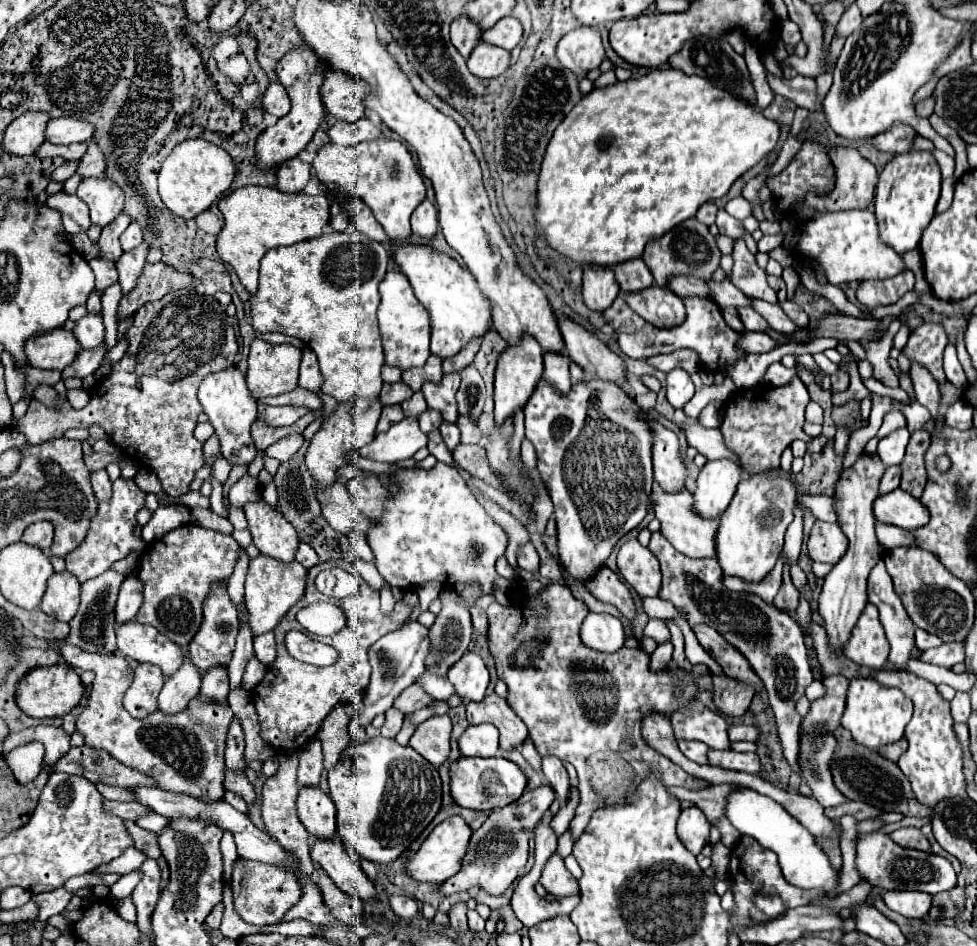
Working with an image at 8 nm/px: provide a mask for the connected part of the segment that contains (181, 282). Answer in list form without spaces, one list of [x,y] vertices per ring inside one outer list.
[[[145,262],[143,272],[137,280],[137,286],[123,294],[117,310],[119,322],[125,320],[127,316],[135,314],[137,308],[141,308],[147,302],[161,300],[165,294],[175,292],[175,290],[191,290],[195,288],[195,276],[191,274],[181,274],[179,270],[173,270],[171,266],[165,266],[165,262]]]

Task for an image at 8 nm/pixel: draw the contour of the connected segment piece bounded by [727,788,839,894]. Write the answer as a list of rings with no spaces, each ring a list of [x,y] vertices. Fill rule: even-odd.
[[[739,788],[727,798],[727,818],[741,834],[755,838],[761,846],[773,850],[779,856],[779,864],[787,882],[799,888],[821,888],[827,894],[837,890],[839,874],[831,868],[829,858],[815,844],[811,832],[803,828],[791,814],[787,814],[787,810],[775,800],[761,796],[751,788]]]

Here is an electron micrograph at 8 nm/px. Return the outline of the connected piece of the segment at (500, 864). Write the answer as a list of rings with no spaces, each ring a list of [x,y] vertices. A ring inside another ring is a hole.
[[[543,782],[539,788],[525,792],[517,802],[511,802],[505,808],[495,808],[489,814],[489,818],[483,822],[483,826],[473,832],[469,840],[469,850],[461,862],[461,870],[453,878],[447,878],[437,888],[437,892],[447,896],[455,892],[465,892],[471,888],[481,888],[493,896],[503,894],[519,876],[519,872],[525,868],[527,852],[529,852],[529,838],[533,836],[535,824],[551,806],[553,798],[555,798],[553,788],[549,788],[549,784]],[[483,840],[489,840],[493,844],[479,844]]]

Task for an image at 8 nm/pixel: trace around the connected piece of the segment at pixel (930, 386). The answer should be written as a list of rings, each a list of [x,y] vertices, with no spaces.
[[[911,362],[911,380],[913,380],[917,402],[923,404],[935,416],[939,410],[937,382],[929,374],[929,370],[925,370],[923,366],[917,366],[917,362]]]

